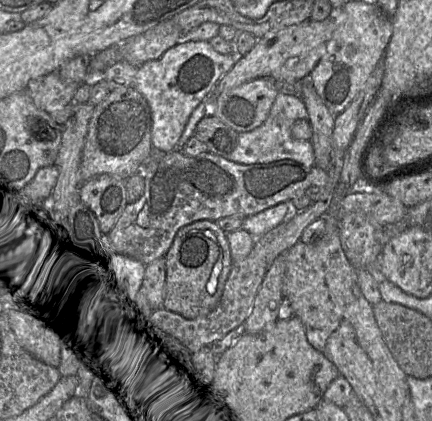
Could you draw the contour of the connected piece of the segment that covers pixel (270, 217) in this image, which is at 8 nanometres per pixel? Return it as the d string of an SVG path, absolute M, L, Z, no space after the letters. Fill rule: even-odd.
M285 201L245 217L241 229L247 231L254 238L259 238L280 225L283 221L288 221L294 216L296 211L298 210L296 210L292 201Z

